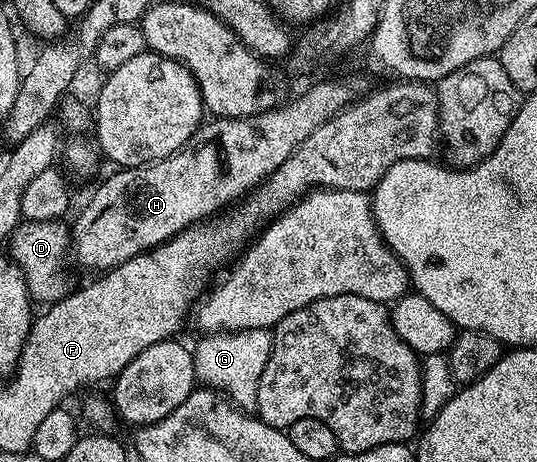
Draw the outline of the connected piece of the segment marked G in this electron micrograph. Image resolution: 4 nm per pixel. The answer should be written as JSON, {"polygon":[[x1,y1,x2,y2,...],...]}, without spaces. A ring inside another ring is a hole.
{"polygon":[[261,327,247,331,206,333,201,338,198,348,195,346,192,351,197,382,211,389,221,389,227,399,240,401,243,408,256,408,260,373,264,373,264,365,268,365,268,357,272,353,273,334,267,328]]}

